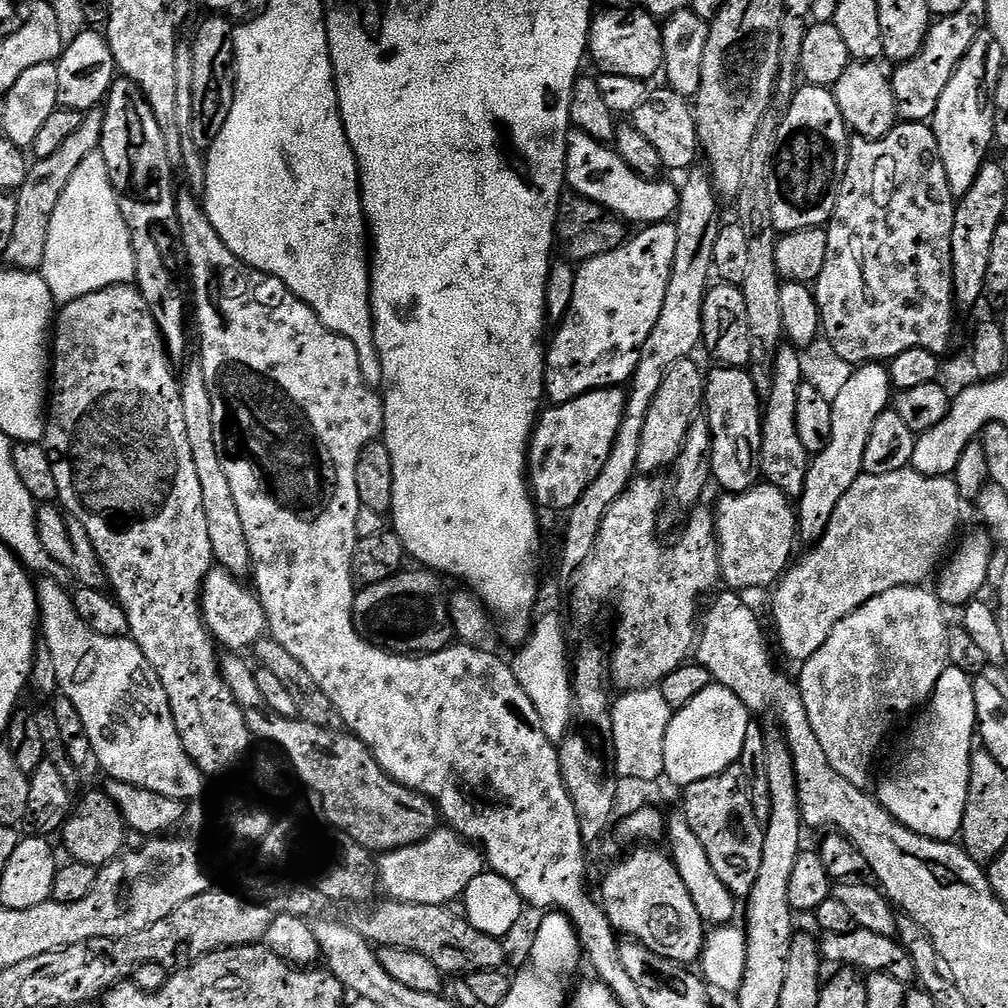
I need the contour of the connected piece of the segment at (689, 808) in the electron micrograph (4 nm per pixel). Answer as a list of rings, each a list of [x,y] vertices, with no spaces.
[[[733,766],[717,776],[704,778],[685,787],[682,811],[690,830],[698,834],[698,842],[706,849],[714,874],[737,898],[747,898],[758,882],[758,870],[762,867],[762,842],[764,824],[754,814],[750,781],[744,769]]]

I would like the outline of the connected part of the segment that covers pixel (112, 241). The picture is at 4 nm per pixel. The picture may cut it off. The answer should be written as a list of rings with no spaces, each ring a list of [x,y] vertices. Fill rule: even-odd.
[[[100,151],[90,154],[78,166],[54,209],[42,275],[53,301],[60,306],[103,288],[135,281],[136,252],[110,182],[106,158]]]

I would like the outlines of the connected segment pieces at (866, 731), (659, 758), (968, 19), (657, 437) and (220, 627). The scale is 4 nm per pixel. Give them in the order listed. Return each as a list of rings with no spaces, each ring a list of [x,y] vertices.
[[[924,586],[895,588],[886,590],[886,594],[878,594],[878,598],[870,598],[870,602],[834,626],[822,650],[803,661],[801,668],[804,669],[798,675],[800,697],[806,706],[810,726],[814,726],[814,734],[818,734],[822,750],[826,750],[828,765],[838,770],[846,782],[859,788],[869,787],[868,775],[872,772],[872,763],[884,739],[891,734],[896,719],[899,716],[911,717],[917,710],[923,709],[938,686],[938,678],[942,678],[945,668],[949,667],[950,621],[944,617],[946,608],[941,604],[939,595],[926,589]]]
[[[656,686],[632,689],[631,692],[621,693],[618,698],[613,701],[611,716],[617,775],[659,781],[664,774],[664,742],[674,709]]]
[[[969,14],[957,16],[942,16],[933,23],[928,31],[928,41],[924,49],[912,60],[899,65],[891,73],[892,89],[896,94],[896,110],[899,119],[904,122],[928,122],[931,121],[934,110],[938,106],[938,98],[942,98],[942,90],[950,82],[950,78],[956,73],[956,67],[960,65],[970,46],[978,39],[976,27],[981,27],[982,20]]]
[[[689,358],[682,362],[674,362],[670,370],[666,370],[666,378],[658,394],[654,394],[654,402],[650,402],[650,414],[646,414],[646,426],[642,426],[642,447],[638,450],[637,469],[644,474],[660,474],[660,471],[669,464],[675,465],[680,459],[680,452],[686,442],[691,423],[701,415],[704,408],[704,385],[706,383],[705,369],[700,369],[695,364],[695,359]]]
[[[214,566],[204,579],[204,588],[200,592],[200,609],[204,615],[204,624],[217,645],[224,647],[225,644],[228,647],[225,649],[232,654],[243,653],[243,648],[255,649],[257,642],[268,632],[266,610],[255,591],[249,585],[247,588],[244,583],[241,577]]]

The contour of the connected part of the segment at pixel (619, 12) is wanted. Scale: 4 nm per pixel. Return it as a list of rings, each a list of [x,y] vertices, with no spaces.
[[[613,6],[605,12],[597,11],[588,35],[587,55],[603,75],[622,74],[622,78],[651,81],[651,76],[659,77],[664,67],[661,25],[643,8]]]

